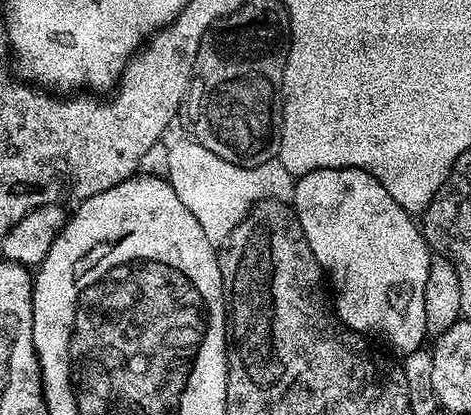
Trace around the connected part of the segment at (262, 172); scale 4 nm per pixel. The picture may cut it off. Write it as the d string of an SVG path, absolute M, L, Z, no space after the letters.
M194 140L186 141L170 145L167 178L178 198L197 217L205 236L213 243L224 243L256 203L271 199L288 201L294 195L294 175L278 159L255 167L235 165Z

